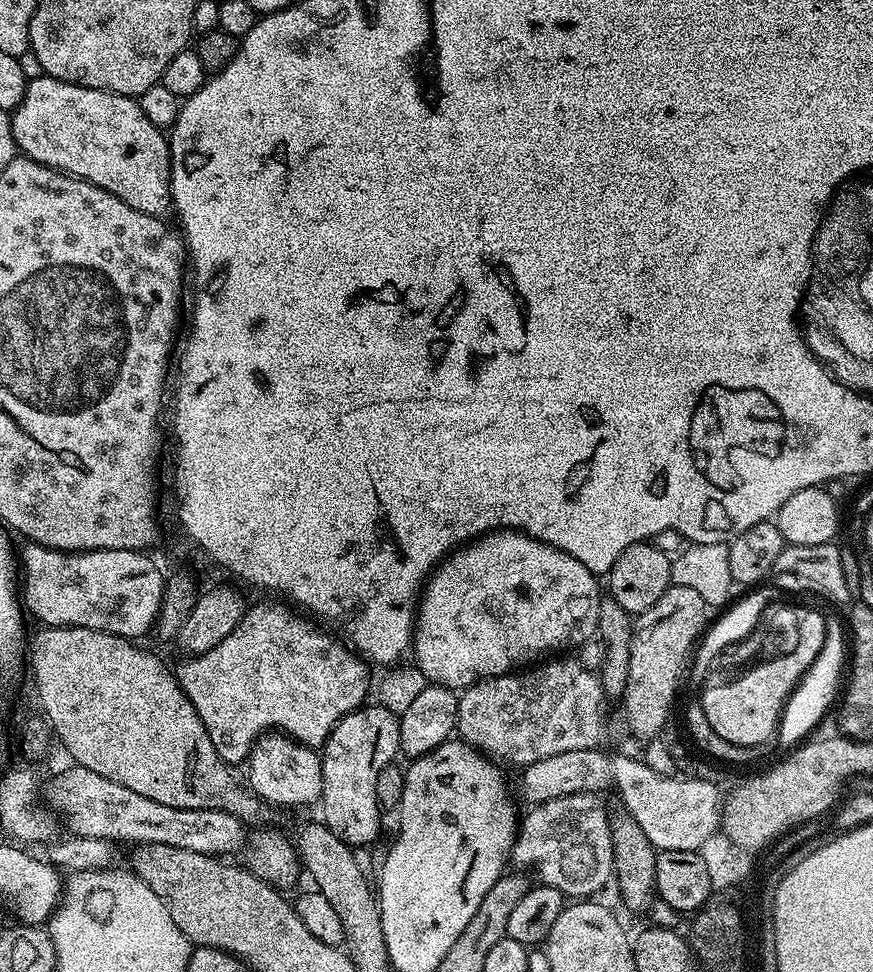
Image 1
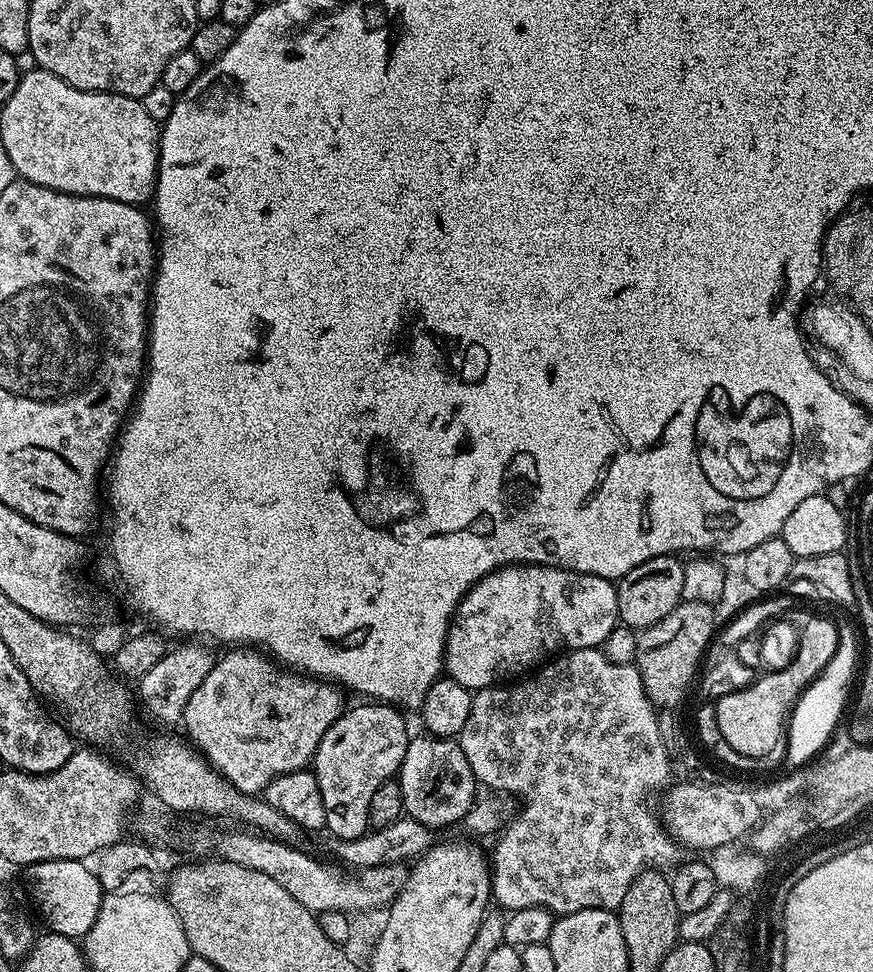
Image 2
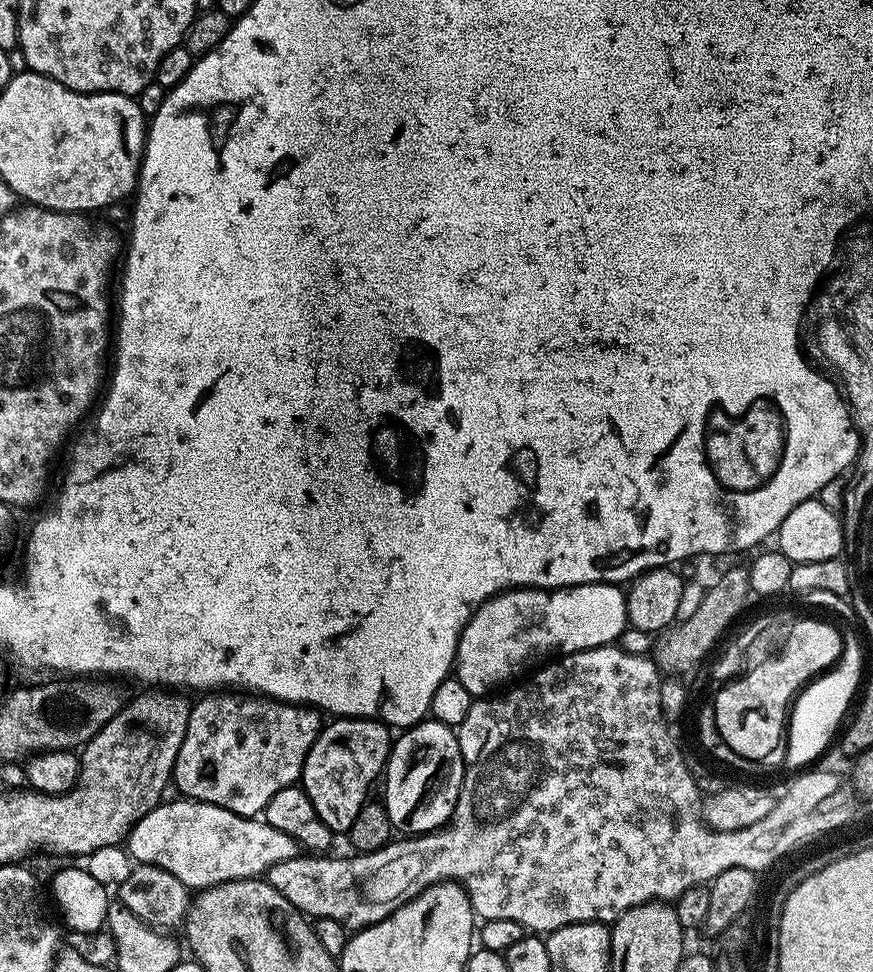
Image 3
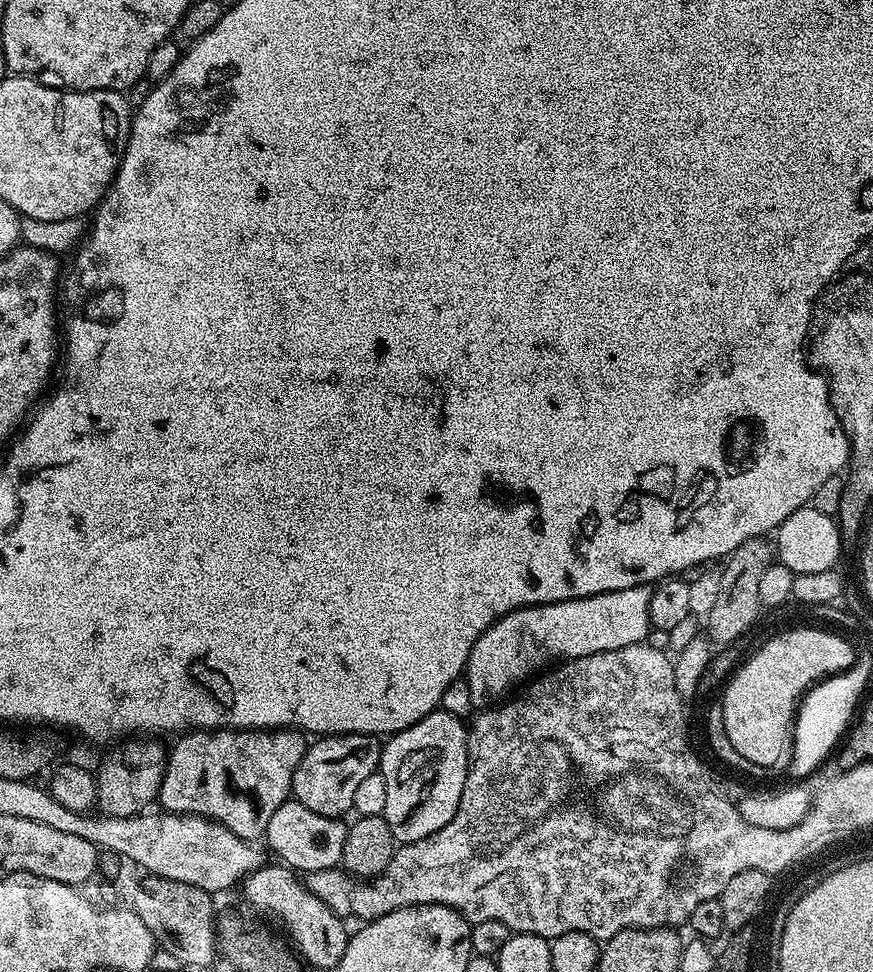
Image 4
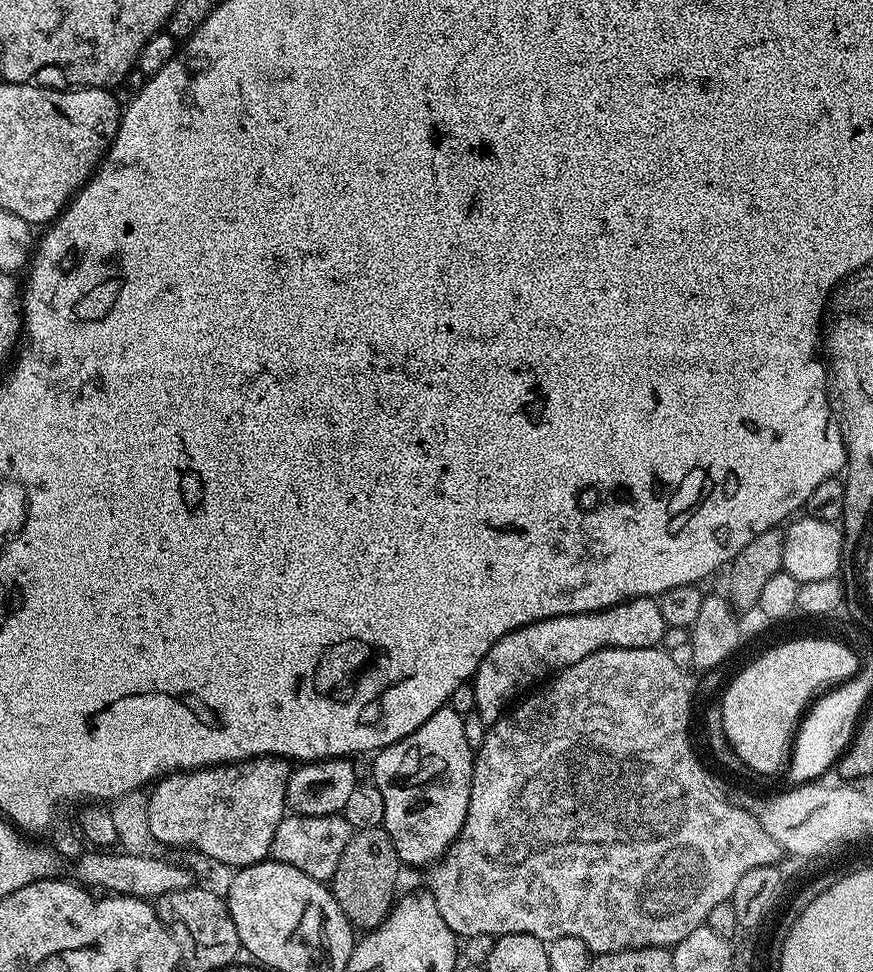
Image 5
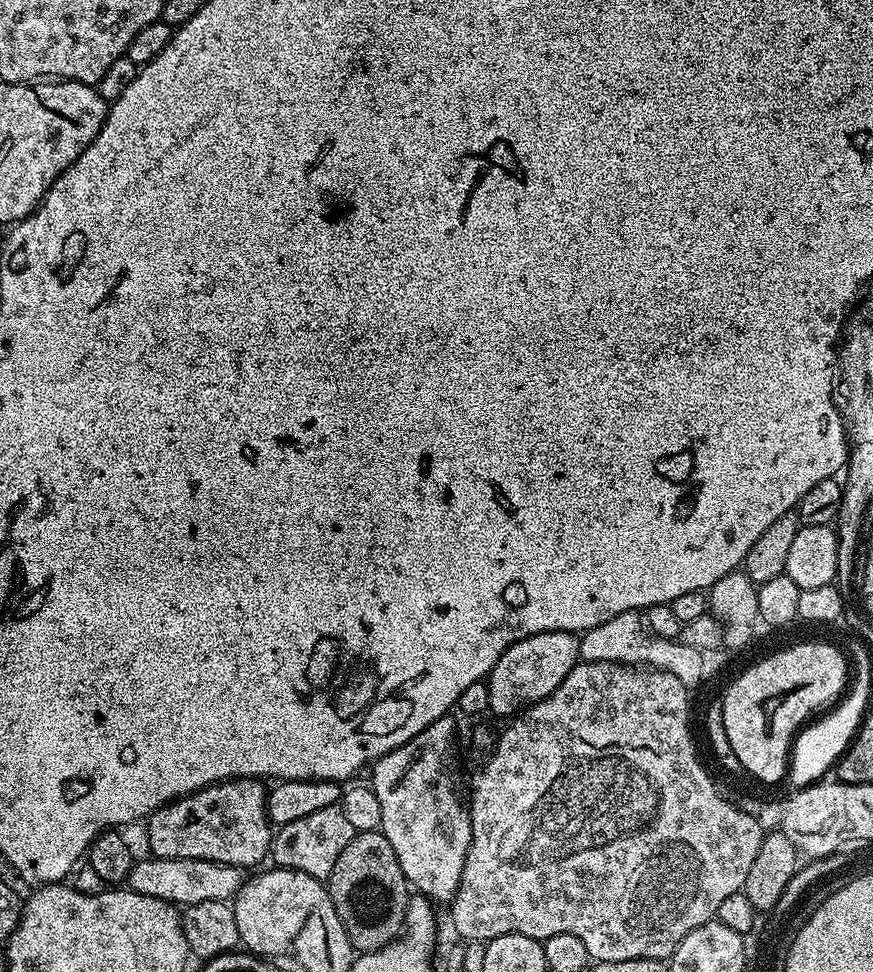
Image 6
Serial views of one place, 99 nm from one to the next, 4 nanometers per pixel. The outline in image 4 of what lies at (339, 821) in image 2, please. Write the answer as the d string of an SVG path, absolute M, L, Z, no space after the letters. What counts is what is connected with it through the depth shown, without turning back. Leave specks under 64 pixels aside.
M357 732L313 739L304 752L302 762L298 762L298 770L294 770L291 795L302 802L302 806L310 806L314 814L343 817L343 812L351 810L360 787L371 776L377 775L381 747L381 741L377 737Z

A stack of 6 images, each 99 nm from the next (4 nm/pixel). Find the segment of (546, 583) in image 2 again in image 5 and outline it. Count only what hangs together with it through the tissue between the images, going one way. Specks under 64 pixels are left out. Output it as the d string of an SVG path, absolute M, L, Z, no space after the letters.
M635 596L633 600L616 604L604 612L570 614L539 620L525 628L509 632L508 635L498 638L494 646L490 646L484 661L478 666L474 677L475 715L484 716L485 725L491 726L501 719L500 708L507 709L508 700L515 701L516 692L523 693L524 684L530 683L532 676L547 677L548 668L569 668L573 660L586 658L588 653L602 650L605 646L642 648L659 645L668 629L668 624L660 613L659 603L654 602L651 596Z

